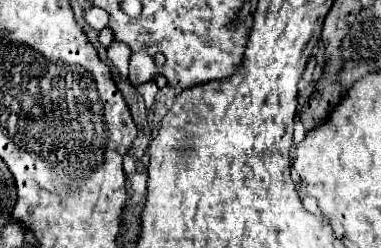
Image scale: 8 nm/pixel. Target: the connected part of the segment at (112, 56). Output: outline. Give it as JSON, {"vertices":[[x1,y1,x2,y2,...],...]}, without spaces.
{"vertices":[[113,41,113,43,107,47,107,57,109,57,109,61,119,69,119,75,121,75,121,77,127,77,127,75,129,75,129,71,127,71,129,53,131,53,131,49,129,49,125,43,119,43,119,41]]}

